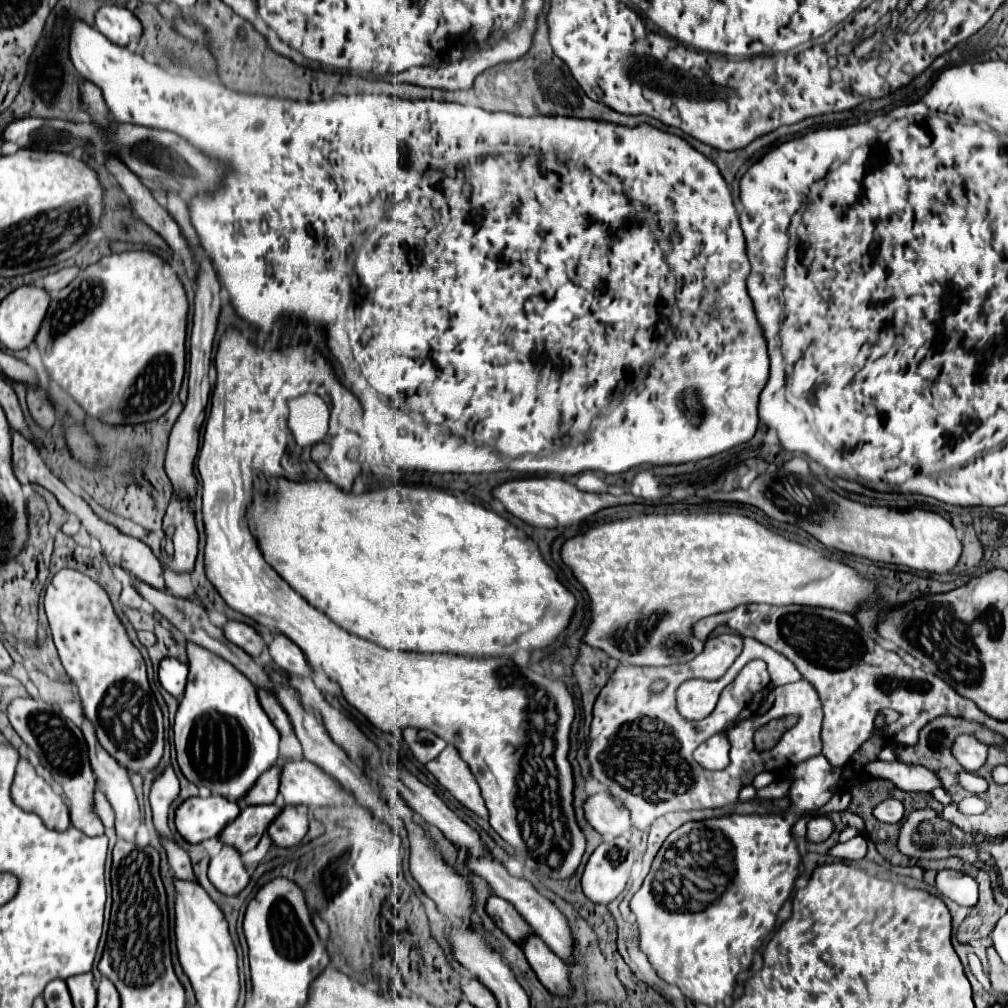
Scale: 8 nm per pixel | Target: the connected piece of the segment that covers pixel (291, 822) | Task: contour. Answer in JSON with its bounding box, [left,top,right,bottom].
[268,808,308,848]

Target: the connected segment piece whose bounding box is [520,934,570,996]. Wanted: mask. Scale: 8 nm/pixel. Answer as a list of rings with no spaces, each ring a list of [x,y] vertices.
[[[528,934],[522,944],[522,952],[526,954],[532,970],[538,974],[538,980],[556,996],[564,996],[570,990],[568,984],[568,968],[566,964],[536,936]]]

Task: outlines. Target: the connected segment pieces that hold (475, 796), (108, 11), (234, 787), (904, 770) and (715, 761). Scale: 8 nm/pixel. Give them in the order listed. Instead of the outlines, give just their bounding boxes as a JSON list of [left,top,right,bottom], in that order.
[[426,746,488,820],[94,4,142,46],[174,644,280,802],[863,760,940,792],[694,734,730,770]]

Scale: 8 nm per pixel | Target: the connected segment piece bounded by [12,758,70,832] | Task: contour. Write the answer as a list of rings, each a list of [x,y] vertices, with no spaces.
[[[20,758],[16,768],[16,778],[12,784],[12,800],[28,812],[38,814],[50,830],[64,832],[70,826],[68,806],[62,796],[58,796],[50,784],[40,778],[34,766]]]

